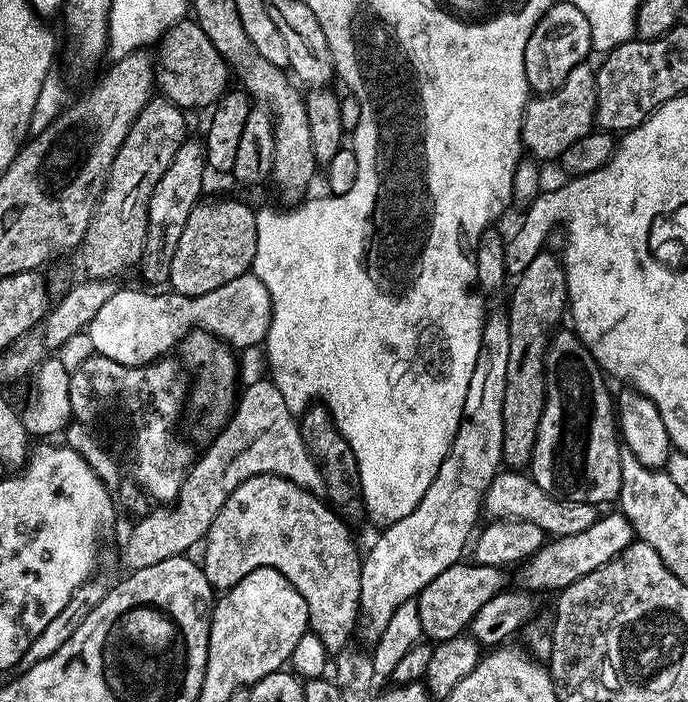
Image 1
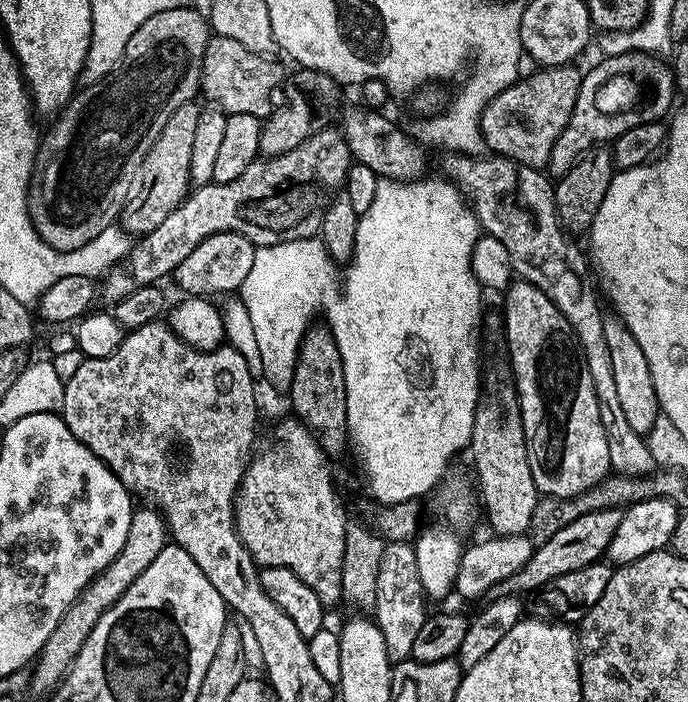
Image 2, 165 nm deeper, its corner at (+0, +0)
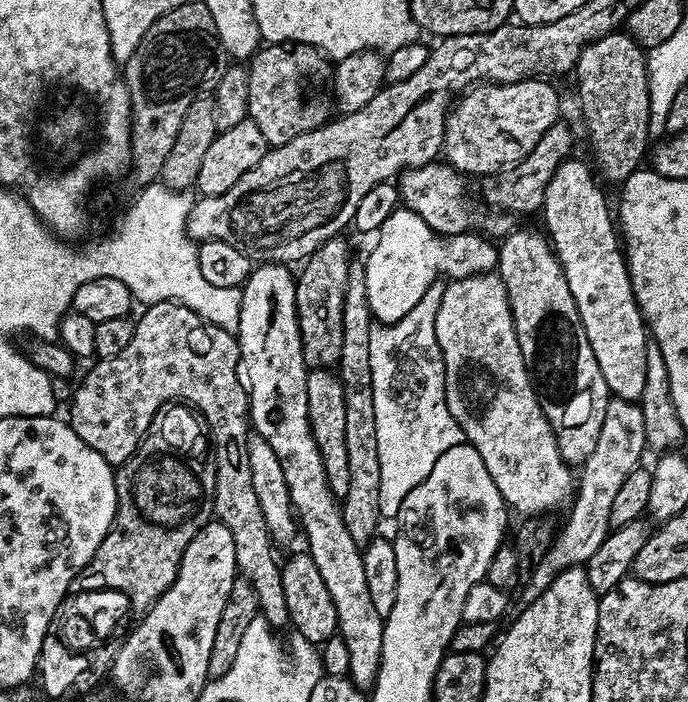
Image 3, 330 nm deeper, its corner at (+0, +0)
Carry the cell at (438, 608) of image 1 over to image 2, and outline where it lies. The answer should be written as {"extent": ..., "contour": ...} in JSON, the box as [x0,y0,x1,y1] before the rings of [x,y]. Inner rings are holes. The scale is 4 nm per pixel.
{"extent":[495,508,624,597],"contour":[[[619,508],[610,510],[594,510],[594,514],[582,514],[582,518],[574,518],[570,526],[562,526],[554,538],[535,545],[528,562],[514,574],[495,586],[497,597],[516,596],[520,592],[535,593],[548,587],[554,578],[562,578],[562,574],[570,574],[570,570],[582,570],[586,566],[597,563],[607,553],[614,534],[618,534],[618,526],[622,522],[624,512]]]}

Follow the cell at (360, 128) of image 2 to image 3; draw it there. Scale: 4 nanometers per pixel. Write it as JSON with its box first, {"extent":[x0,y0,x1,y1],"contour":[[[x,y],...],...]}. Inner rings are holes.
{"extent":[398,162,513,238],"contour":[[[433,162],[417,168],[409,168],[401,172],[398,177],[403,207],[422,217],[439,235],[449,237],[469,230],[479,230],[489,237],[503,238],[513,231],[513,217],[503,210],[479,208],[468,193],[467,182],[469,183],[465,173],[458,171],[447,162]]]}

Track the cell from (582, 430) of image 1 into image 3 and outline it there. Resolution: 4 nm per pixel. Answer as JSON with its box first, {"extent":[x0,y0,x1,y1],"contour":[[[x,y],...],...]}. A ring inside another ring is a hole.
{"extent":[498,230,610,466],"contour":[[[513,230],[499,241],[498,251],[498,275],[506,286],[512,307],[522,362],[526,362],[536,397],[554,430],[562,458],[569,466],[583,466],[598,442],[610,393],[602,370],[598,370],[598,358],[590,350],[574,294],[570,294],[566,274],[547,235]]]}

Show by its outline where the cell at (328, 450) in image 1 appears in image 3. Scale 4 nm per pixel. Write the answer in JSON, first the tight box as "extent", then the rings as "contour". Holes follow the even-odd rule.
{"extent":[296,235,354,369],"contour":[[[343,235],[332,236],[303,261],[301,272],[296,276],[296,309],[298,326],[302,334],[302,354],[313,368],[335,369],[342,352],[342,314],[346,299],[347,278],[354,255]]]}

